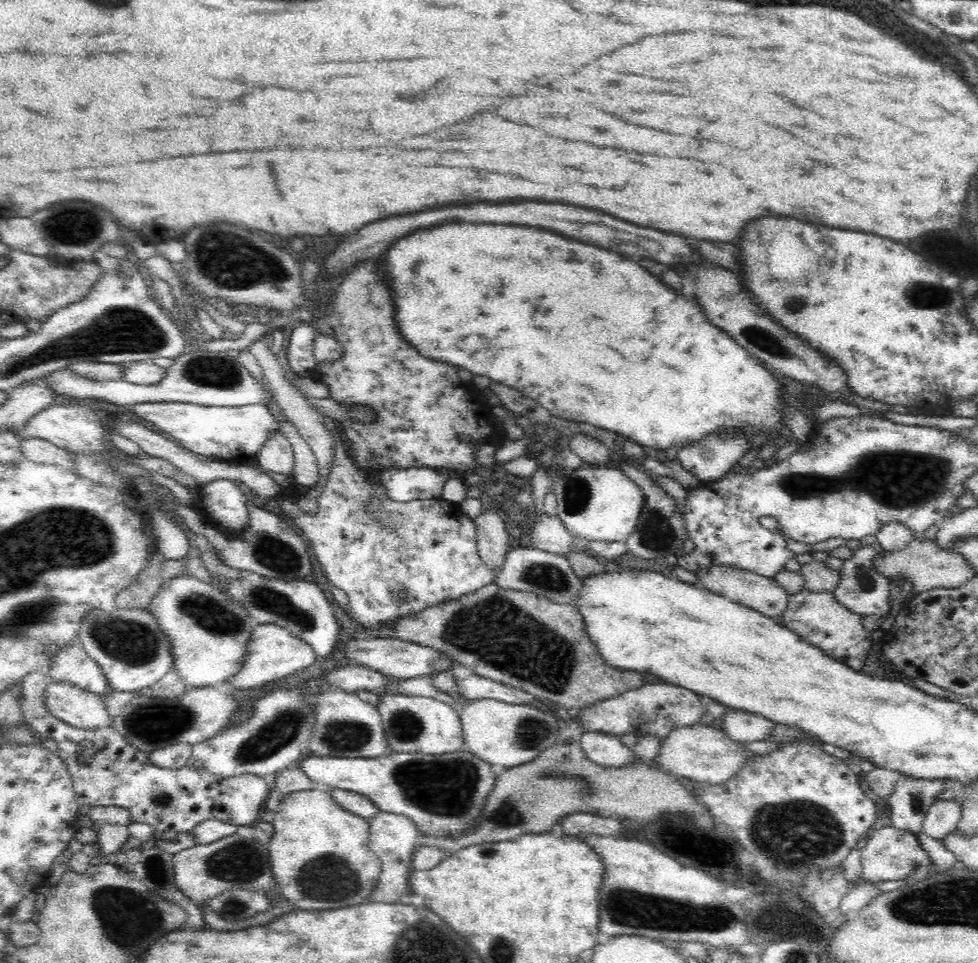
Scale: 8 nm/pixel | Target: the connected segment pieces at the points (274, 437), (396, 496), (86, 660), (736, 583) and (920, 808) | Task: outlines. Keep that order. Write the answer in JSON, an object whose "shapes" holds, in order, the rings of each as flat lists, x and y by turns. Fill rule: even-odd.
{"shapes":[[[270,432,264,446,258,450,257,461,264,470,293,478,294,449,281,432]],[[391,468,380,473,380,481,395,502,441,498,449,476,433,468]],[[80,642,56,652,50,658,47,675,49,682,67,682,101,697,110,692,102,667,88,655]],[[712,566,710,569,704,568,704,570,696,570,694,573,698,575,700,586,704,589,708,589,717,595,740,603,748,608,752,608,774,620,778,620,786,611,788,600,790,600,792,596,790,593,786,592,786,589,784,589,776,579,768,578,756,574,755,572,740,570,739,568]],[[900,776,894,792,885,799,883,810,891,820,891,828,902,829,915,836,922,831,922,820,928,808,946,787,945,780,916,780]]]}

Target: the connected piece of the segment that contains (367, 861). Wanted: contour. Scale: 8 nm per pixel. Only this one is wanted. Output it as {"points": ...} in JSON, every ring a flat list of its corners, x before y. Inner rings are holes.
{"points":[[322,787,311,791,298,791,287,794,284,800,281,800,272,823,274,834,267,846,269,848,270,864,272,865,272,875,274,875,274,881,280,886,281,896,284,896,291,904,296,904,296,907,302,908,302,910,332,910,368,902,367,898,369,894,376,888,377,882,379,881,381,860,370,848,370,823,368,823,367,819,340,808,334,802,332,796,330,796,329,790]]}

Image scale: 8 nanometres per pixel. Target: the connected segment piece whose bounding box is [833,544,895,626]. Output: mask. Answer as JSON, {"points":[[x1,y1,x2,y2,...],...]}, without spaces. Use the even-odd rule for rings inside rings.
{"points":[[860,544,858,550,853,552,853,556,844,561,840,567,839,581,833,593,842,606,853,612,858,612,858,615,862,617,879,615,886,626,895,615,892,612,892,606,888,605,891,581,876,569,874,561,877,560,877,555,878,550,876,548,872,548,872,546,864,547]]}

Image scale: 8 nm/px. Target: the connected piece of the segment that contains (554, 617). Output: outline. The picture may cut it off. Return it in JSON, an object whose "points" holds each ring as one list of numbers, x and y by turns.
{"points":[[496,583,478,588,476,592,464,594,464,596,460,596,460,598,454,598,454,600,448,600,436,604,434,607,426,608,426,610,418,612,416,615,412,614,407,618,401,619,398,623,392,624,392,626,384,626,384,628,378,628,378,630,368,630,362,626,362,630,360,630,360,634,358,633,358,635,367,638,402,639,418,645,426,645,440,652,448,653,450,659,454,659,455,661,458,661,458,664,462,664,465,667,474,670,478,676,488,677,490,680,495,680,502,684,512,685,514,688,519,688,524,692,533,694,538,699,546,698,546,700,555,702,567,709,578,708,581,710,586,706,592,706,592,704,614,698,629,690,640,688,646,683,642,680,644,674,638,671,618,669,608,665,608,663,604,661,604,658,600,655,600,651,598,651,598,647,596,647,596,643,590,639,590,635,588,635,588,631,586,631,586,623,583,622,582,614,574,606,570,606,570,604,558,604,553,600,548,600,539,594,534,594,534,592,528,592,526,590,504,589,496,585]]}

